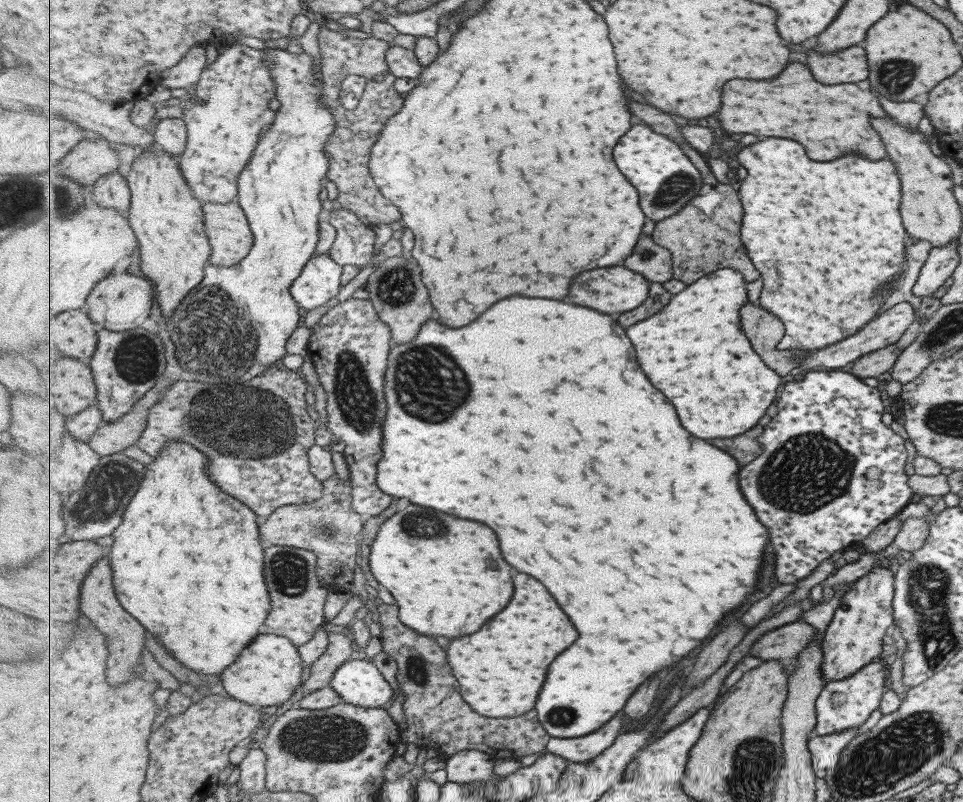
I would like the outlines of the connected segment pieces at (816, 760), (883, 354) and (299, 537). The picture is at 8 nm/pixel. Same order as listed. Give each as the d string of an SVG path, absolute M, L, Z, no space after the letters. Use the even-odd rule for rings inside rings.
M842 730L825 734L825 736L809 736L807 738L807 751L811 764L815 770L835 768L841 761L841 752L858 730Z
M889 344L884 348L879 348L874 352L857 358L851 364L849 372L857 378L873 378L882 372L889 371L902 351L897 348L897 344Z
M333 474L324 481L325 492L321 500L305 504L285 504L267 516L264 523L259 525L261 544L265 546L293 546L319 552L323 558L331 562L347 562L355 566L359 562L359 550L363 550L363 524L367 516L359 514L354 509L352 485L350 482L339 480Z

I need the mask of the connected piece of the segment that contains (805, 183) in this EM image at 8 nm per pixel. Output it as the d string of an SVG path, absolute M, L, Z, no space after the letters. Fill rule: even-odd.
M767 138L751 148L743 148L739 154L739 162L749 170L749 178L743 180L741 184L741 192L743 194L743 204L747 210L747 218L743 222L743 242L747 242L747 250L751 250L751 260L755 262L755 266L759 266L759 270L763 270L763 280L765 280L765 290L761 296L761 304L775 312L787 326L785 337L778 345L780 350L805 350L815 351L823 349L835 342L843 341L845 338L856 334L868 321L874 319L881 308L881 304L889 298L894 288L875 290L875 288L883 288L885 284L893 284L897 286L898 281L902 277L902 273L906 270L906 261L903 257L905 250L905 230L901 228L901 220L899 220L899 178L895 174L895 168L889 160L877 160L877 162L869 162L865 158L859 156L843 156L831 162L813 162L807 158L805 148L801 142L795 140L787 140L787 138Z

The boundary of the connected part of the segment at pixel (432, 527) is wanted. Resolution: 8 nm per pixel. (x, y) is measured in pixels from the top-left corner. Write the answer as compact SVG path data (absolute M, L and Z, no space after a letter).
M415 504L380 525L371 545L369 566L374 578L383 584L381 587L387 586L397 598L403 624L427 636L461 638L475 634L513 598L513 568L503 560L499 538L489 526Z

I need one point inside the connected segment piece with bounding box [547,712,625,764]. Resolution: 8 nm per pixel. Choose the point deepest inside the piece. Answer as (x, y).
(573, 750)

